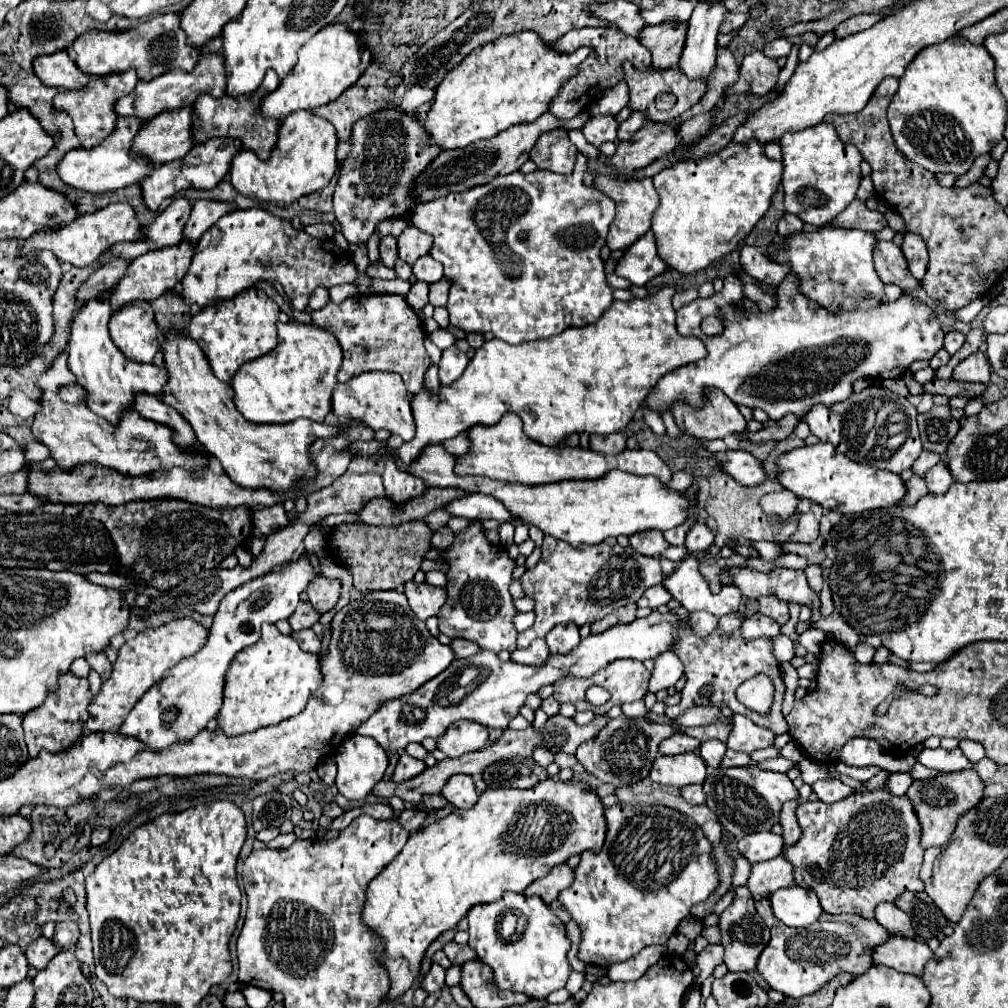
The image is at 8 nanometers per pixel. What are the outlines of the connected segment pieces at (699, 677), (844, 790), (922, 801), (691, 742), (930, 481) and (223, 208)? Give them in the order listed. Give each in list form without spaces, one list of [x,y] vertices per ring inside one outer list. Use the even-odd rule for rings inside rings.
[[[679,623],[677,629],[673,631],[673,635],[677,635],[677,643],[673,643],[673,649],[671,651],[685,665],[687,683],[685,683],[685,687],[681,691],[681,701],[677,705],[665,709],[665,715],[667,717],[677,719],[679,715],[683,715],[683,711],[687,711],[689,707],[695,707],[695,705],[715,705],[715,707],[727,705],[733,713],[741,713],[741,715],[749,717],[755,725],[761,725],[765,729],[771,729],[777,735],[779,733],[789,733],[789,725],[785,723],[783,713],[781,713],[781,701],[783,701],[785,685],[783,685],[783,679],[781,679],[779,661],[773,655],[773,639],[771,637],[745,639],[741,635],[741,629],[733,631],[731,635],[723,635],[719,627],[715,627],[713,633],[701,637],[697,631],[693,631],[693,627],[689,627],[689,623]],[[757,673],[769,675],[771,681],[775,683],[775,701],[773,701],[773,709],[769,711],[767,717],[759,717],[757,713],[751,713],[749,709],[745,709],[735,699],[735,689],[747,677],[753,677]]]
[[[831,779],[831,781],[817,781],[813,785],[813,791],[817,793],[817,797],[823,801],[823,803],[835,803],[835,801],[841,801],[849,795],[855,793],[855,789],[851,789],[849,785],[843,785],[841,781],[837,779]]]
[[[961,769],[953,773],[941,773],[923,781],[913,781],[907,789],[907,797],[911,799],[921,825],[921,847],[927,849],[933,845],[943,845],[949,839],[949,833],[953,833],[953,823],[957,823],[957,815],[961,815],[961,811],[969,807],[975,807],[975,803],[981,801],[983,787],[983,781],[973,769]]]
[[[675,733],[659,745],[659,755],[679,755],[679,753],[687,753],[687,751],[697,751],[699,747],[701,747],[701,741],[685,735],[685,733]]]
[[[939,461],[935,467],[931,467],[927,473],[925,473],[925,481],[927,481],[927,487],[931,493],[945,493],[949,489],[949,485],[955,481],[949,467],[945,467],[947,463]]]
[[[197,199],[193,203],[191,217],[185,225],[185,239],[197,243],[199,237],[225,213],[233,211],[237,205],[231,201],[211,201],[211,199]]]

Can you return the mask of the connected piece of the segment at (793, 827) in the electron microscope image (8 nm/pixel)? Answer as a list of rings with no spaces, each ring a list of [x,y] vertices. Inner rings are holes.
[[[793,799],[793,801],[783,803],[783,807],[781,807],[781,821],[779,821],[779,825],[783,829],[785,845],[793,845],[799,839],[799,835],[801,835],[799,823],[795,819],[795,809],[797,809],[799,803],[801,803],[799,799]]]

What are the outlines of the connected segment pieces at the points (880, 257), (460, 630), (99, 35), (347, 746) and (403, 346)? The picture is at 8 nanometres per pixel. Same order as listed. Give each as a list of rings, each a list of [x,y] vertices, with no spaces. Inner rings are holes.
[[[879,241],[873,251],[875,257],[875,271],[883,283],[895,283],[903,291],[917,289],[917,281],[909,275],[905,267],[905,257],[901,249],[893,241]]]
[[[473,525],[455,535],[451,549],[447,551],[449,571],[447,571],[447,601],[437,613],[439,631],[451,639],[463,637],[475,641],[481,649],[499,653],[503,649],[513,651],[517,647],[517,629],[513,627],[513,617],[517,609],[509,593],[511,575],[517,563],[507,555],[501,545],[491,545],[483,537],[483,527]],[[483,589],[479,601],[473,599],[473,591]],[[475,613],[475,615],[467,615]]]
[[[165,13],[125,31],[89,29],[73,41],[69,51],[77,67],[81,67],[81,71],[91,75],[109,75],[127,69],[137,69],[139,79],[149,81],[171,69],[191,71],[199,61],[199,51],[195,49],[195,63],[193,63],[193,47],[187,43],[187,37],[179,27],[179,19],[181,19],[179,13]]]
[[[353,733],[349,737],[343,739],[337,755],[337,789],[343,797],[353,799],[353,801],[363,801],[375,787],[375,783],[379,783],[385,775],[387,769],[387,753],[381,751],[381,747],[377,747],[377,741],[363,737],[359,733]]]
[[[383,293],[349,297],[341,305],[327,303],[323,309],[313,311],[313,325],[333,333],[343,349],[343,365],[337,373],[339,383],[345,383],[365,371],[391,371],[403,377],[409,393],[415,395],[423,391],[431,359],[423,347],[423,323],[407,305],[405,297]]]

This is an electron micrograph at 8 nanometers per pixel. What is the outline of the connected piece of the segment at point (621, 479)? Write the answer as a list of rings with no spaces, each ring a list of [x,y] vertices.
[[[429,445],[421,453],[421,457],[415,459],[415,463],[411,463],[409,467],[399,463],[401,469],[421,477],[427,483],[427,487],[459,487],[471,493],[471,495],[465,495],[463,499],[453,501],[449,507],[445,507],[455,517],[465,517],[471,521],[495,519],[499,523],[517,523],[519,521],[517,517],[521,517],[521,521],[525,521],[527,525],[535,525],[543,533],[569,541],[573,545],[601,543],[605,537],[633,535],[647,529],[667,531],[689,519],[689,499],[681,493],[667,489],[653,475],[637,477],[620,470],[611,470],[601,479],[589,479],[589,481],[567,479],[567,481],[557,481],[549,485],[523,485],[523,483],[511,483],[511,481],[495,481],[495,479],[477,477],[477,475],[455,475],[453,465],[455,465],[455,457],[443,451],[441,445]]]

